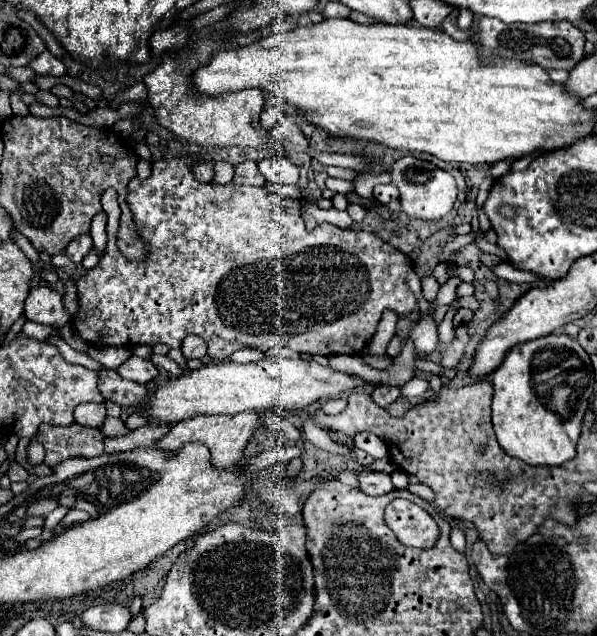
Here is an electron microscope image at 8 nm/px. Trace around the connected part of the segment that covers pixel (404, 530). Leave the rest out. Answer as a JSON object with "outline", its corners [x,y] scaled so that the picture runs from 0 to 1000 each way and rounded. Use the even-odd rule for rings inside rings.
{"outline":[[[665,783],[658,786],[645,800],[643,816],[647,824],[662,836],[662,843],[668,846],[678,858],[688,858],[697,862],[720,863],[732,851],[732,824],[722,811],[712,811],[712,802],[682,789],[682,786],[673,783]]]}

